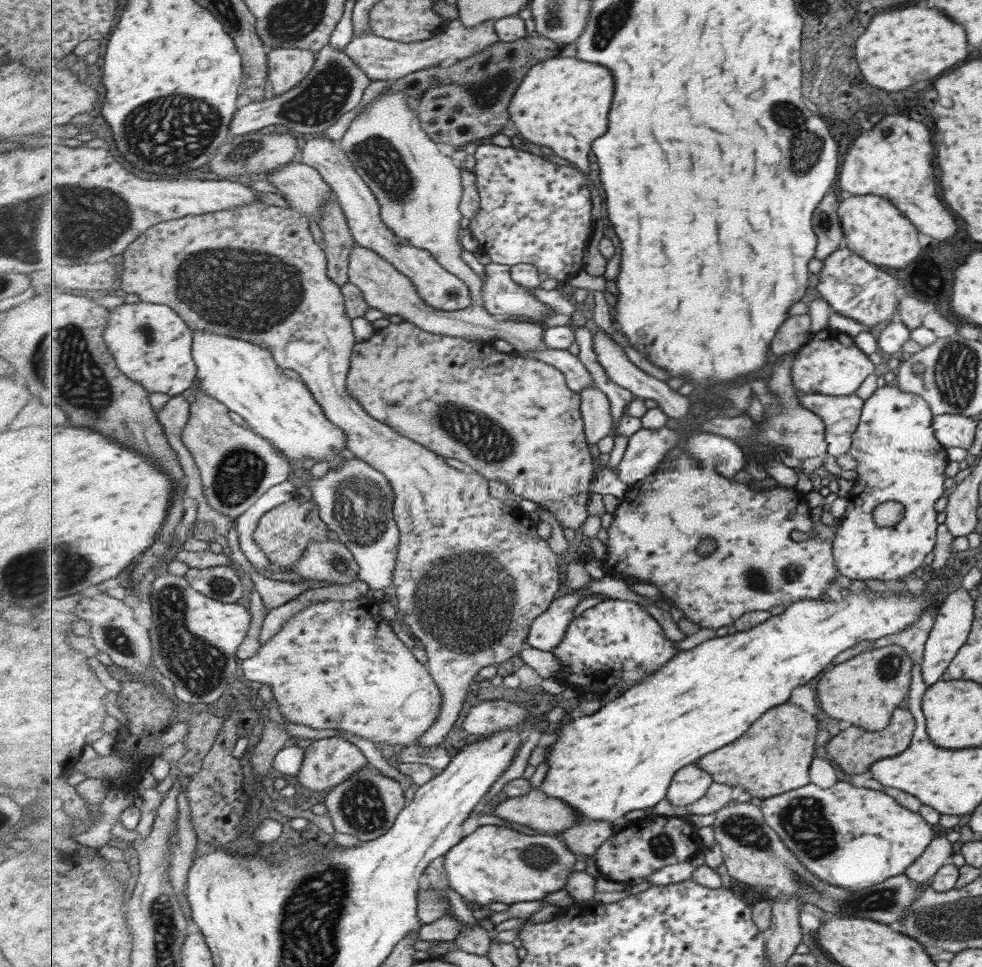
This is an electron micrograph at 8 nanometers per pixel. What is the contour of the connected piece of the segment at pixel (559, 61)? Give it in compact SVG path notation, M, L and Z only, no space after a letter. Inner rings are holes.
M553 57L536 64L527 73L511 101L510 122L516 126L523 139L538 146L547 146L559 157L572 162L582 170L587 169L593 143L609 130L613 96L615 80L605 66L576 57Z

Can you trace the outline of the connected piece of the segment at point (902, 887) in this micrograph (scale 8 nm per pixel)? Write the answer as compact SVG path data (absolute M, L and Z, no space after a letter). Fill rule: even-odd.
M745 801L726 806L717 812L712 824L714 839L721 843L724 864L733 882L745 883L753 887L777 888L782 894L798 896L803 903L813 904L825 913L837 916L863 917L868 920L894 927L900 923L905 912L911 910L917 883L903 873L889 877L872 887L860 891L850 891L833 886L817 878L784 843L779 833L771 828L764 817L758 801Z

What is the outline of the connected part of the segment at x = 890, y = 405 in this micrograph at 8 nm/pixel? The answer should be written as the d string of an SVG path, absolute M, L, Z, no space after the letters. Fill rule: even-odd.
M895 384L877 387L873 394L863 401L857 428L851 433L851 447L848 455L857 462L851 490L847 492L845 512L840 516L840 525L831 538L833 557L841 576L850 580L898 580L915 571L923 558L931 552L935 542L936 511L933 508L943 494L945 466L948 464L945 448L933 438L929 405L913 393L901 392ZM881 502L899 502L903 510L897 524L883 528L875 526L871 513Z

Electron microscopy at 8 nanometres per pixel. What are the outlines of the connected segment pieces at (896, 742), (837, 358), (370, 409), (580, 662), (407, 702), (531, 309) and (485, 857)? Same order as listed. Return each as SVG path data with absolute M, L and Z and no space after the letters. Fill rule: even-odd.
M897 708L891 714L891 722L881 732L865 732L865 730L861 730L857 726L841 730L837 736L833 736L827 742L827 746L825 746L827 756L835 762L834 765L837 767L837 771L842 774L863 774L867 768L871 767L873 760L879 760L879 758L885 758L885 756L895 756L895 754L903 752L909 746L913 724L915 722L913 722L911 714L907 710Z
M823 329L803 344L803 348L795 354L791 366L794 385L806 394L822 394L843 396L854 393L866 376L875 372L875 366L866 354L855 346L848 334Z
M404 321L399 324L389 324L381 330L376 330L369 339L356 342L352 352L352 367L348 372L348 392L356 397L364 409L377 420L388 424L390 428L402 436L429 448L438 456L461 461L469 469L486 476L489 480L505 482L509 488L517 492L523 499L533 501L542 509L550 511L564 528L577 530L590 517L588 507L591 499L591 482L593 482L593 458L589 452L589 444L585 434L585 423L581 412L583 395L581 391L571 390L566 382L566 376L555 366L547 364L532 356L520 356L512 353L498 352L491 341L469 340L467 338L438 335L419 328L415 323Z
M607 599L585 609L572 619L571 624L566 628L563 640L551 652L562 662L558 673L560 678L564 678L583 693L599 696L615 684L629 689L644 682L643 678L650 678L656 674L662 666L677 656L680 650L677 650L677 641L671 641L665 636L663 626L642 605L639 606L637 602L631 600Z
M365 595L350 601L326 599L308 604L301 611L295 613L266 643L260 645L255 656L242 660L242 673L250 681L261 682L270 686L274 699L278 704L278 710L282 713L282 717L287 721L291 721L291 723L304 724L315 729L339 729L347 734L355 734L366 738L372 743L375 742L375 744L390 744L396 749L418 744L418 740L432 728L439 718L444 696L432 673L429 672L429 668L427 669L425 663L421 664L415 658L415 654L411 652L411 648L407 648L399 640L399 636L395 634L395 625L385 619L385 616L381 614L381 606L376 604L379 604L379 601L367 598Z
M492 262L485 266L484 307L496 317L526 319L542 323L554 308L540 301L533 291L518 285L512 277L511 267Z
M489 824L464 837L445 855L444 870L447 876L444 879L446 885L463 896L467 903L484 906L493 902L512 905L518 902L540 901L545 896L566 888L568 877L574 873L578 858L579 856L569 849L563 837L549 834L529 836L505 826Z

